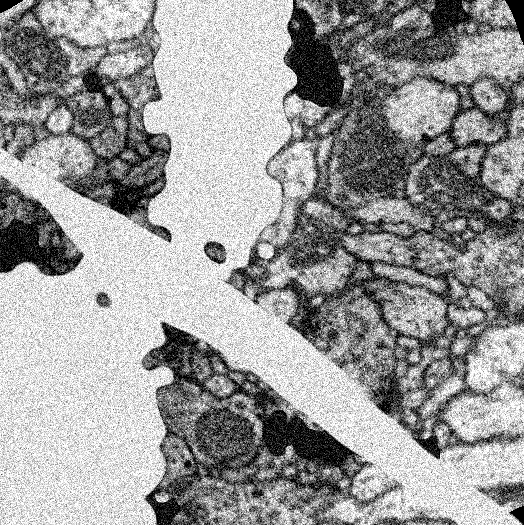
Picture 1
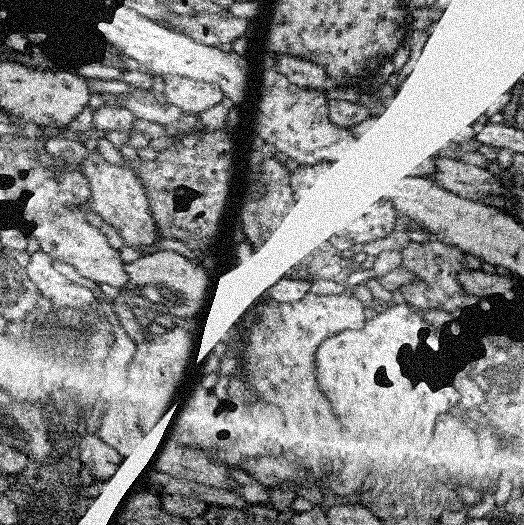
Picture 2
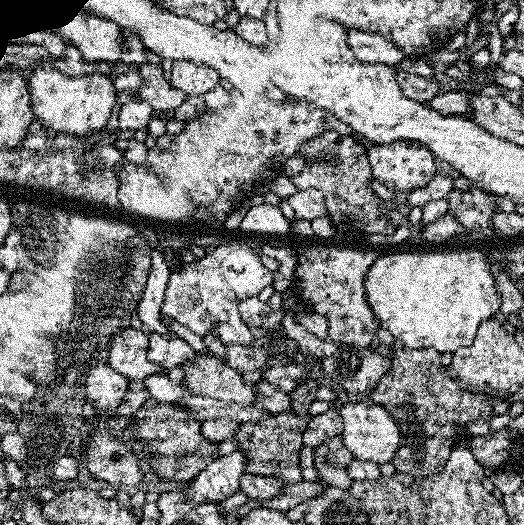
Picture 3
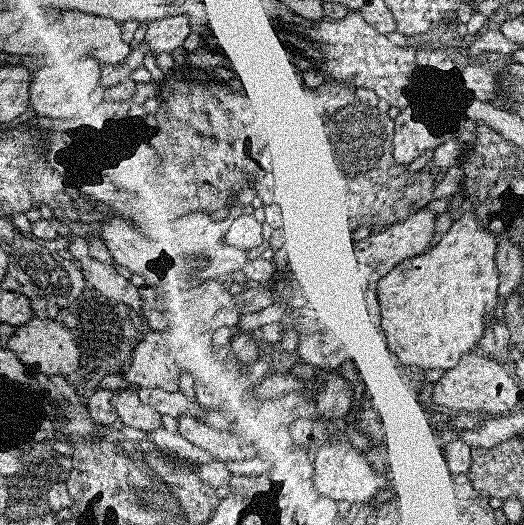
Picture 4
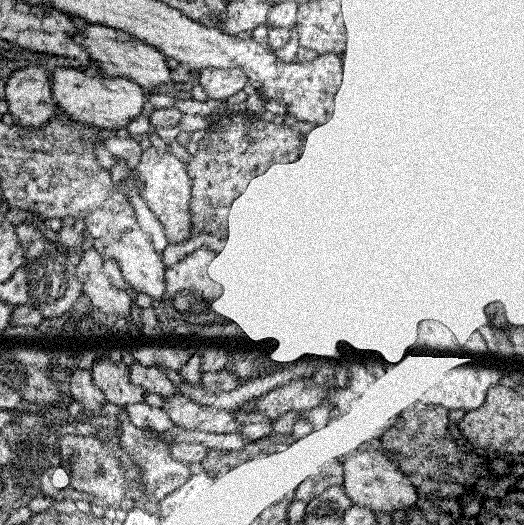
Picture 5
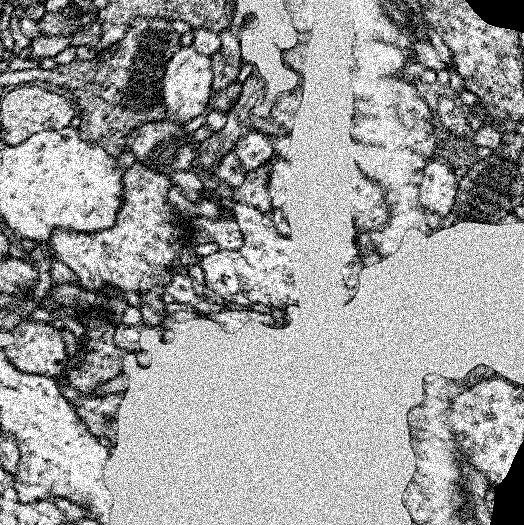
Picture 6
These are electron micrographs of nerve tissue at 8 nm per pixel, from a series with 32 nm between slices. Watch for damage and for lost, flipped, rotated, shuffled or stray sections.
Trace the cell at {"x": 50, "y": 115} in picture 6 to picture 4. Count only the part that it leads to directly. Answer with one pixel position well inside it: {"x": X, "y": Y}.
{"x": 483, "y": 386}

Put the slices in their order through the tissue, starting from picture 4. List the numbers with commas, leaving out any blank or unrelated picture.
4, 1, 5, 2, 3, 6

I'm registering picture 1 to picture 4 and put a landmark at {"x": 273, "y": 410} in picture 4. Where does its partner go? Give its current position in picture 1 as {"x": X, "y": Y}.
{"x": 153, "y": 171}

